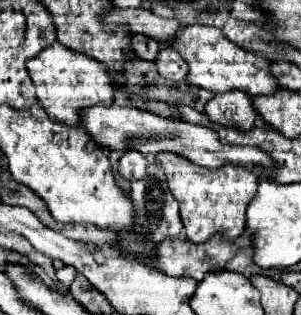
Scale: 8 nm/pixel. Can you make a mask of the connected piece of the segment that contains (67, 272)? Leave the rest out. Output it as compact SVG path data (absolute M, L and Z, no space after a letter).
M62 266L60 270L56 270L56 278L58 278L58 282L60 282L62 286L66 286L66 288L72 284L74 276L76 276L76 270L74 270L72 266Z

